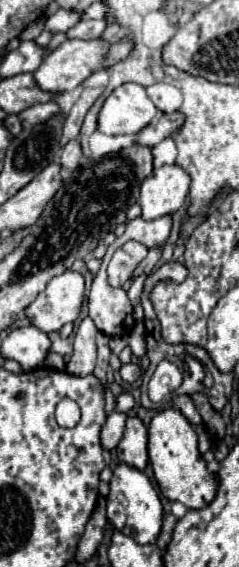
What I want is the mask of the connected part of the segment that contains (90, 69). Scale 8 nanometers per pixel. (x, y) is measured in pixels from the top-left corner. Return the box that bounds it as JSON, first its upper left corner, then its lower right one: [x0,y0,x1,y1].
[33,40,131,94]

